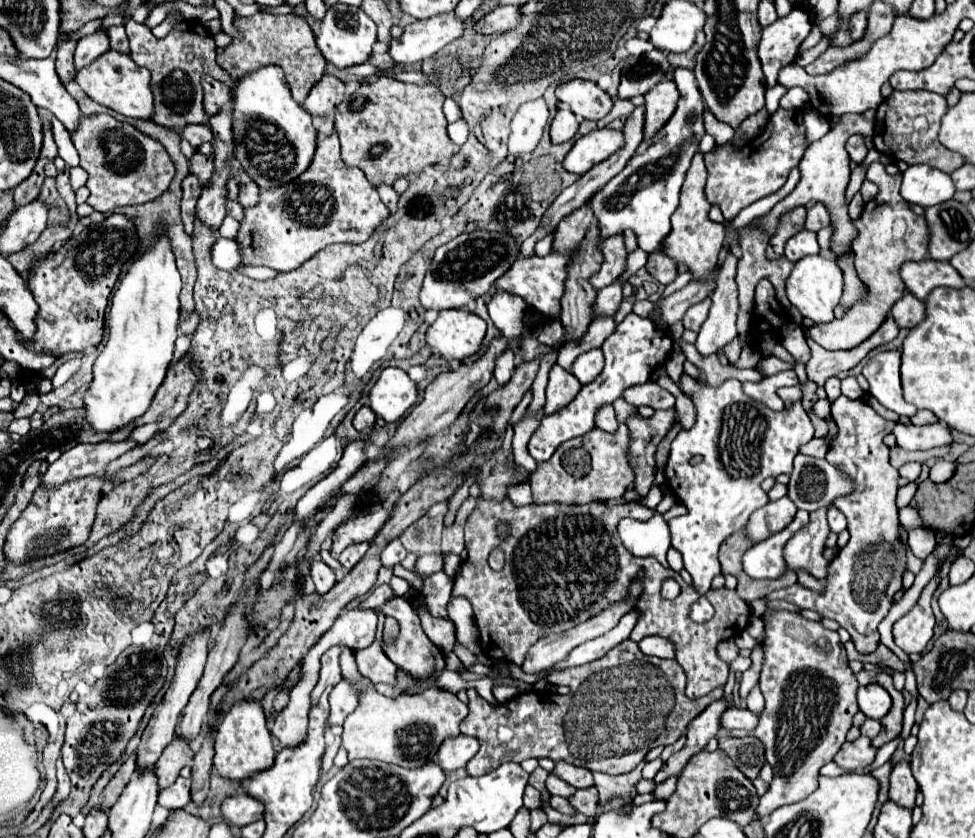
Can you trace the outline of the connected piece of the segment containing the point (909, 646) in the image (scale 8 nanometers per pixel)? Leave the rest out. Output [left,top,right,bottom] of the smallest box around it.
[893,559,947,655]

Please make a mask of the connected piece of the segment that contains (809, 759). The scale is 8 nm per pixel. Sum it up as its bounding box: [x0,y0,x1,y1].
[755,611,859,817]

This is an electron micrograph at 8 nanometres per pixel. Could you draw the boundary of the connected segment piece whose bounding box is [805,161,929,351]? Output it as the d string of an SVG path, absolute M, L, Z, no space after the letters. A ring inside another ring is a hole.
M873 161L867 169L867 179L879 185L879 193L873 201L869 201L859 219L853 221L857 229L857 237L853 239L855 251L855 269L859 279L865 283L869 297L865 301L855 303L841 319L833 319L829 323L817 323L805 329L805 335L819 343L825 349L853 349L863 343L869 335L873 335L883 319L889 315L893 303L903 295L905 285L899 277L899 267L905 261L923 261L927 259L927 225L925 219L915 215L907 201L899 195L899 179L901 175L889 175L879 161Z

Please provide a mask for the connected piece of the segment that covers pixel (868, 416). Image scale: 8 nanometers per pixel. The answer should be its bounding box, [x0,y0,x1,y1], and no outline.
[765,395,905,655]

